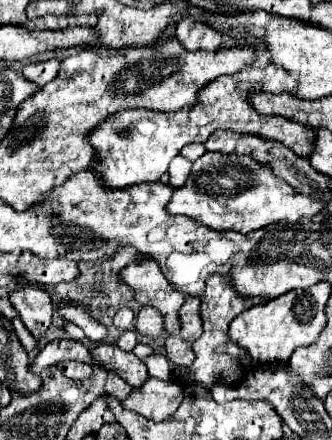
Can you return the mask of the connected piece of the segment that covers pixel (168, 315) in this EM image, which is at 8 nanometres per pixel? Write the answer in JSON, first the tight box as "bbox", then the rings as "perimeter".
{"bbox":[121,259,185,335],"perimeter":[[[153,259],[133,261],[133,265],[121,269],[121,281],[133,289],[135,301],[141,307],[151,305],[163,315],[163,327],[167,335],[179,333],[181,325],[177,311],[185,301],[185,295],[173,289]]]}

